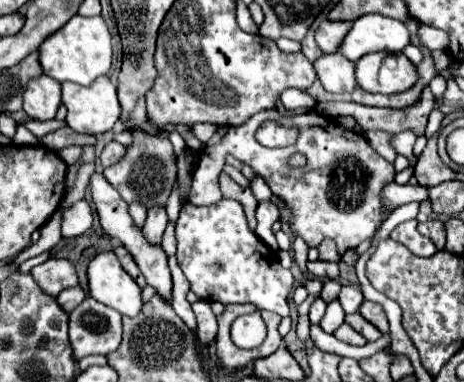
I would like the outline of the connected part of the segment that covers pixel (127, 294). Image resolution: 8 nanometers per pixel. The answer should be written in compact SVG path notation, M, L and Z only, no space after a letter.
M113 251L99 253L87 269L89 277L89 295L99 303L119 311L121 315L135 317L141 307L141 287L135 285L133 277L119 265L119 259Z

